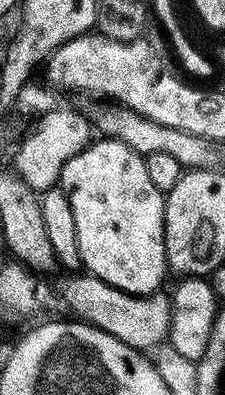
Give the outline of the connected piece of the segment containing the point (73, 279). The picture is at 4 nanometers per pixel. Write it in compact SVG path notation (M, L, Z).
M72 273L67 278L60 287L60 299L77 320L91 323L141 353L151 352L167 340L172 316L172 301L167 294L131 295L87 273Z

